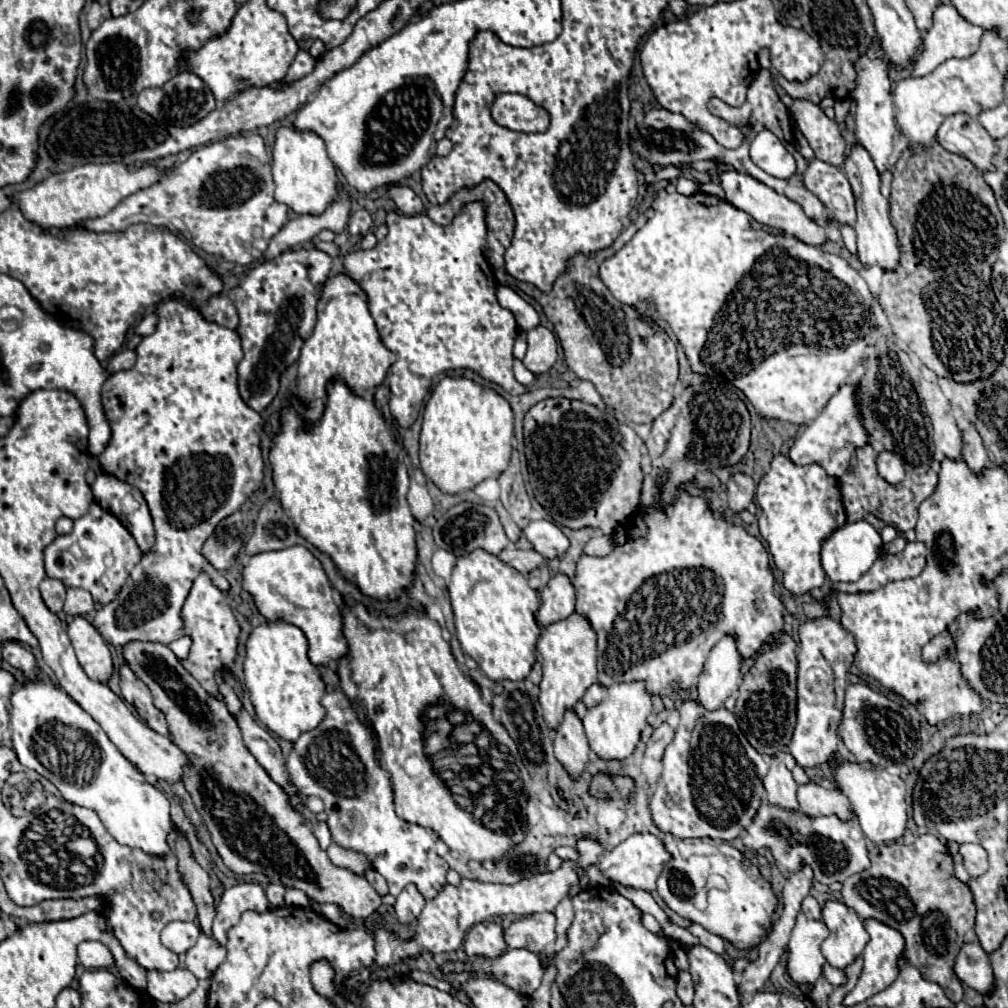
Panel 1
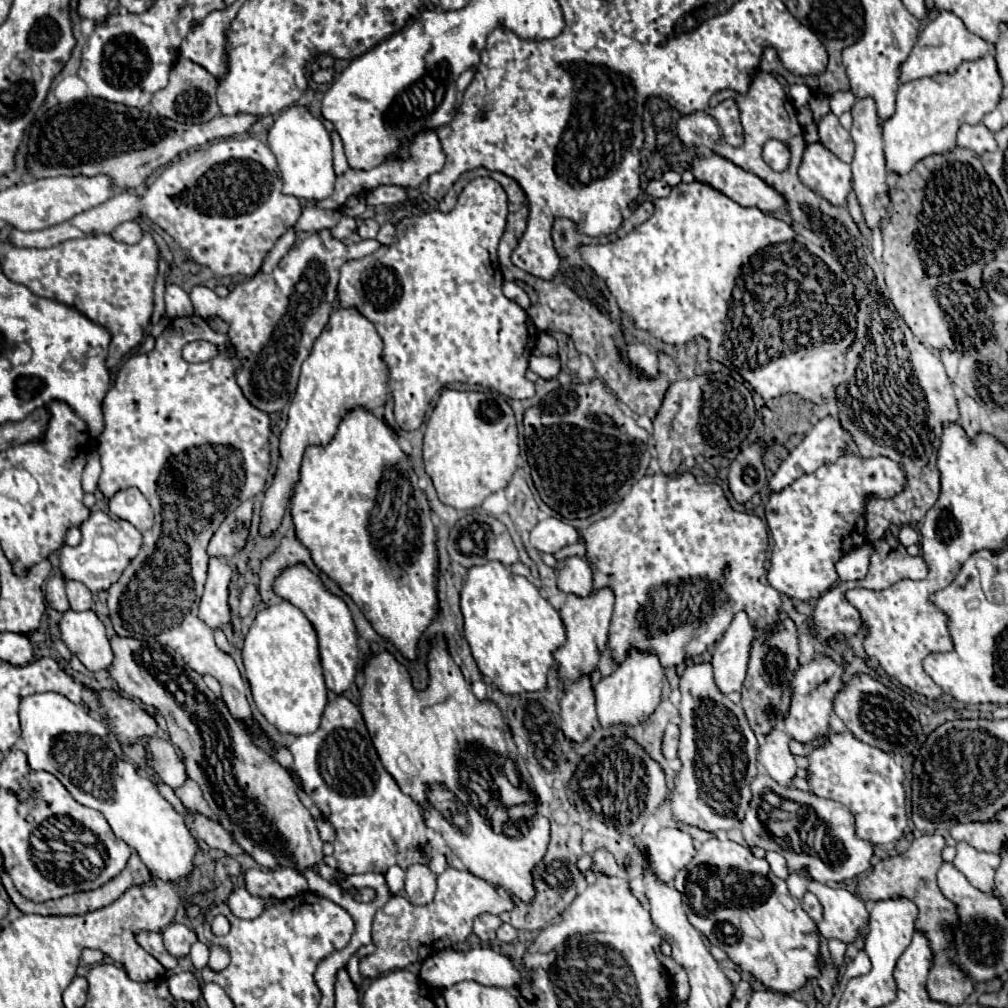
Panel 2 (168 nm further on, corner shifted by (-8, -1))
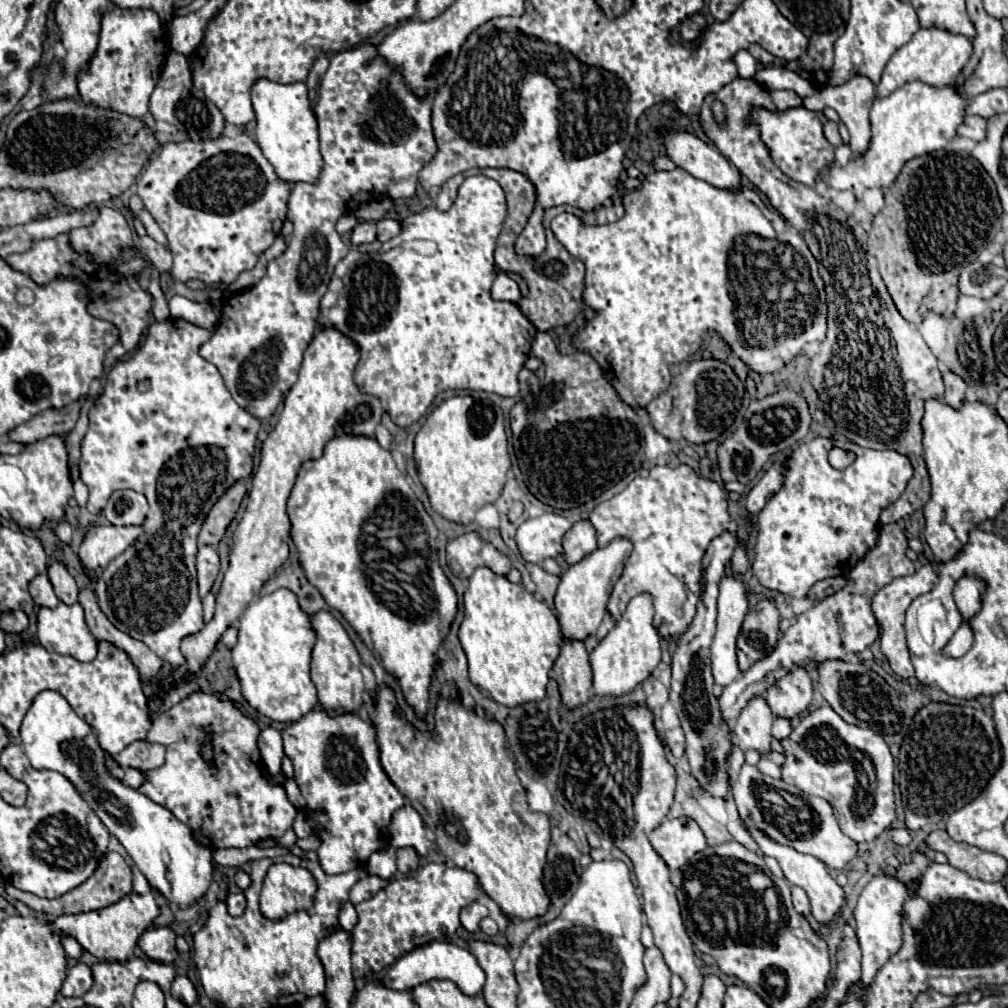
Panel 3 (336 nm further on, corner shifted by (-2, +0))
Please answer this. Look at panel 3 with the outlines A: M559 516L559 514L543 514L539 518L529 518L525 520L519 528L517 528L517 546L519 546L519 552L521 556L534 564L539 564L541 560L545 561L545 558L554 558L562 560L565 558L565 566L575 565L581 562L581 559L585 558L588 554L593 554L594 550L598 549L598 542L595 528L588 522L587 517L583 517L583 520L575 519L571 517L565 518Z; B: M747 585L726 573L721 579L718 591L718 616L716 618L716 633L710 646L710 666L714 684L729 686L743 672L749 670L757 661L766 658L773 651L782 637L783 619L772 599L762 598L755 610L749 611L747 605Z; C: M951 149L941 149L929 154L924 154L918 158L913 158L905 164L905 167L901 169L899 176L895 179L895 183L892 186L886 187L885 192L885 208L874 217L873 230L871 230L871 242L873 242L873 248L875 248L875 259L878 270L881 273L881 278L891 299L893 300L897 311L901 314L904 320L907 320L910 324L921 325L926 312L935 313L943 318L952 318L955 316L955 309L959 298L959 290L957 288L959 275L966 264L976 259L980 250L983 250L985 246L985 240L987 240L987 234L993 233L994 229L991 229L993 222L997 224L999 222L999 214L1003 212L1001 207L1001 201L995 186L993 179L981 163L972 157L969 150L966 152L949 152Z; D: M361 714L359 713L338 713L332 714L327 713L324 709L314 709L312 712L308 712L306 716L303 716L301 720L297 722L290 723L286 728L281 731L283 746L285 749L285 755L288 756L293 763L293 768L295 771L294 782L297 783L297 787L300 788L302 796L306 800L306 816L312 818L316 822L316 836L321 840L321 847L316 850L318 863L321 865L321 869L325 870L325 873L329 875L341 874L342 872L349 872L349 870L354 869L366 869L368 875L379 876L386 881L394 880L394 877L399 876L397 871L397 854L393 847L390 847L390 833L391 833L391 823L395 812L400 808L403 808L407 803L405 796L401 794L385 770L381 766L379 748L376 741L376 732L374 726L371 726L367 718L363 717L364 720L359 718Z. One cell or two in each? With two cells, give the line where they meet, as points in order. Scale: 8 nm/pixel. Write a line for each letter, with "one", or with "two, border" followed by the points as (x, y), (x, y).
A: two, border (574, 520), (561, 538), (561, 557)
B: two, border (748, 610), (741, 622), (740, 631), (735, 642), (737, 666), (742, 672)
C: one
D: two, border (388, 846), (378, 849), (366, 862), (366, 868)

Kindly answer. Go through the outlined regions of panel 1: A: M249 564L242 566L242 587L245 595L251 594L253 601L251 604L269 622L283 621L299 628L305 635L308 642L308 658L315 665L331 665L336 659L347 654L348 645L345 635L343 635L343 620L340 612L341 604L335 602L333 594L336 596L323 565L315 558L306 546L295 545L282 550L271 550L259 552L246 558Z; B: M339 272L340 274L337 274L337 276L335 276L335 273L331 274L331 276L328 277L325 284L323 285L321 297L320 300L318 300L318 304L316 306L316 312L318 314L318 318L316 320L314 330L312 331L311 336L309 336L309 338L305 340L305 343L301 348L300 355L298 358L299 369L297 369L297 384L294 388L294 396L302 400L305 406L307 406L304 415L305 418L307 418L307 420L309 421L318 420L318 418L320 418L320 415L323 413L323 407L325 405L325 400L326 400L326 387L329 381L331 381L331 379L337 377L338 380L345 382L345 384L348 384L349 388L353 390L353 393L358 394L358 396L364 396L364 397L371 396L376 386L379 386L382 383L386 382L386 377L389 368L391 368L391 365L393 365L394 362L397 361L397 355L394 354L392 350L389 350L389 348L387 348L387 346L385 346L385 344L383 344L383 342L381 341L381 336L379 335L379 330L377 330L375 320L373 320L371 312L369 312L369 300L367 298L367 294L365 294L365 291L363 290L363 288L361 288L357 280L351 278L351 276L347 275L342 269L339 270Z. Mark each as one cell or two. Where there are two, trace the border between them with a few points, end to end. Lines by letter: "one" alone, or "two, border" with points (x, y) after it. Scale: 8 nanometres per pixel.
A: one
B: one

